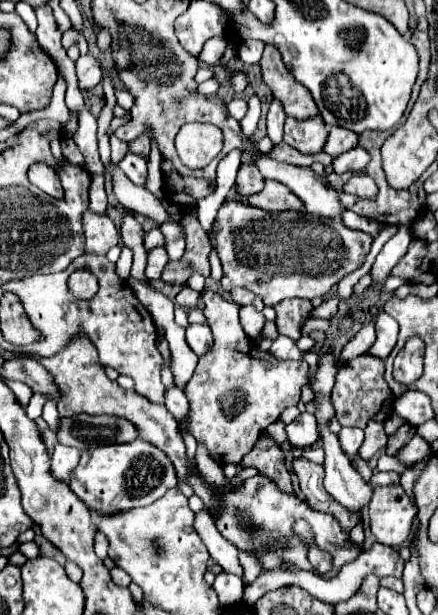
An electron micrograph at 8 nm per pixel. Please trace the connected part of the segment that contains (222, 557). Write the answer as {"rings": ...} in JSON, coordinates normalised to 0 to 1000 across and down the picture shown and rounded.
{"rings":[[[463,829],[445,839],[445,862],[459,872],[463,885],[473,888],[482,907],[495,911],[495,917],[509,924],[509,930],[527,930],[527,933],[541,933],[541,937],[555,940],[555,920],[541,907],[537,885],[527,885],[523,878],[514,878],[505,872],[505,865],[486,852],[473,829]]]}

